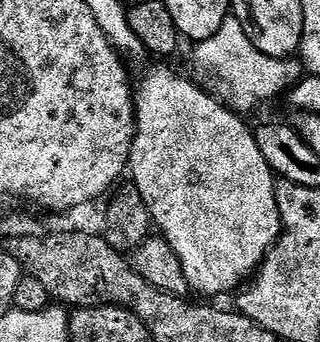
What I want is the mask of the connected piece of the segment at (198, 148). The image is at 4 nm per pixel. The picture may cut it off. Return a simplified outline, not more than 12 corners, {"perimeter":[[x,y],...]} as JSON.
{"perimeter":[[167,66],[138,79],[129,178],[192,291],[283,232],[253,130]]}

